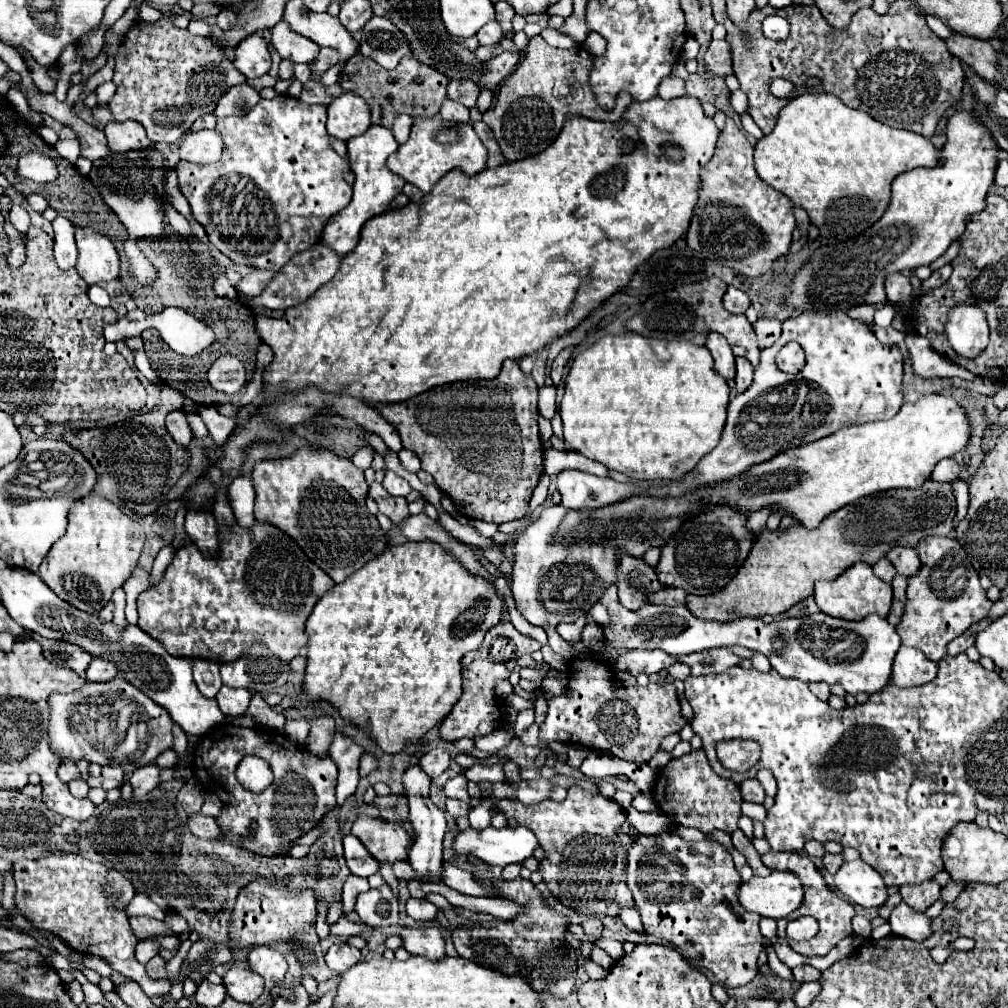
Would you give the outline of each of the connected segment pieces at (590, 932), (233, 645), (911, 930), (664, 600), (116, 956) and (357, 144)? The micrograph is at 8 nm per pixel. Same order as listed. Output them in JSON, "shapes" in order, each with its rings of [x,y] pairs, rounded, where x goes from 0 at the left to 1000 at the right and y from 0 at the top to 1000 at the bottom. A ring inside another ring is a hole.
{"shapes":[[[[582,909],[580,913],[578,913],[578,923],[580,923],[580,927],[584,929],[584,931],[588,931],[588,933],[592,933],[594,929],[596,929],[596,923],[598,923],[598,917],[596,917],[596,913],[592,911],[592,909]]],[[[253,518],[249,528],[233,520],[233,530],[229,530],[223,522],[217,522],[217,538],[217,554],[203,556],[193,540],[182,542],[174,548],[174,554],[168,560],[162,575],[156,581],[140,587],[136,593],[138,623],[150,633],[160,635],[166,647],[178,653],[203,653],[215,659],[231,657],[245,643],[249,643],[255,633],[259,633],[269,647],[287,657],[297,649],[299,641],[305,641],[301,619],[314,595],[326,587],[332,577],[309,556],[305,556],[305,552],[285,530],[269,520]]],[[[894,895],[886,901],[886,905],[882,909],[882,917],[884,917],[884,923],[888,929],[902,931],[906,935],[916,935],[918,931],[924,929],[924,913],[918,907],[908,905],[898,895]]],[[[656,583],[654,587],[646,587],[642,591],[644,599],[656,599],[656,601],[680,601],[682,589],[676,583]]],[[[53,847],[39,853],[19,853],[15,855],[15,895],[17,901],[37,919],[53,925],[57,931],[61,931],[64,937],[68,937],[70,942],[84,946],[84,948],[98,948],[102,952],[108,952],[110,960],[114,964],[120,964],[122,968],[134,972],[146,988],[158,988],[166,986],[170,982],[170,976],[166,972],[150,972],[144,964],[144,958],[134,952],[134,937],[136,931],[128,919],[128,911],[122,903],[106,901],[108,893],[114,893],[114,897],[128,897],[132,891],[132,877],[118,865],[106,863],[98,855],[90,855],[78,847]],[[108,877],[114,883],[114,889],[104,891],[102,879]]],[[[368,125],[364,127],[362,133],[354,135],[354,137],[348,137],[344,141],[344,157],[346,157],[346,163],[348,163],[348,169],[352,173],[352,181],[350,181],[350,198],[346,200],[344,206],[340,206],[338,210],[334,210],[320,226],[320,232],[318,232],[318,242],[324,242],[328,248],[332,248],[334,252],[342,254],[344,250],[348,250],[354,240],[356,240],[356,230],[358,230],[358,224],[370,216],[370,214],[376,214],[380,212],[388,198],[398,192],[400,185],[402,185],[402,179],[396,177],[394,173],[390,173],[384,165],[382,165],[382,159],[386,153],[390,153],[392,149],[396,147],[396,143],[392,143],[392,137],[388,135],[388,129],[386,127],[380,127],[380,125]]]]}

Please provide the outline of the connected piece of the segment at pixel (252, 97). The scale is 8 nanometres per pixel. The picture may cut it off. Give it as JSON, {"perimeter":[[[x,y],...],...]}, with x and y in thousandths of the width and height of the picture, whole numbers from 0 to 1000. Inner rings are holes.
{"perimeter":[[[235,83],[231,87],[225,89],[225,93],[215,101],[213,107],[213,115],[215,117],[223,117],[229,113],[241,113],[247,111],[249,105],[253,105],[257,101],[257,91],[251,89],[247,83]]]}

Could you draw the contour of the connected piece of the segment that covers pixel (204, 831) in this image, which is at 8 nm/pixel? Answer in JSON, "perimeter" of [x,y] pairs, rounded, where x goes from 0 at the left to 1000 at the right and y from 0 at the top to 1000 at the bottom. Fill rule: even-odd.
{"perimeter":[[[193,808],[188,812],[188,823],[199,833],[219,833],[219,823],[213,815],[213,812],[207,812],[203,808]]]}

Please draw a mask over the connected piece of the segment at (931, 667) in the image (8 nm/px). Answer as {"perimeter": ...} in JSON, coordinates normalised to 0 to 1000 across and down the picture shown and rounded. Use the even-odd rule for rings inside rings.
{"perimeter":[[[902,641],[892,643],[886,657],[884,679],[892,683],[904,683],[904,681],[924,677],[928,671],[930,671],[930,659],[920,655],[916,647]]]}

